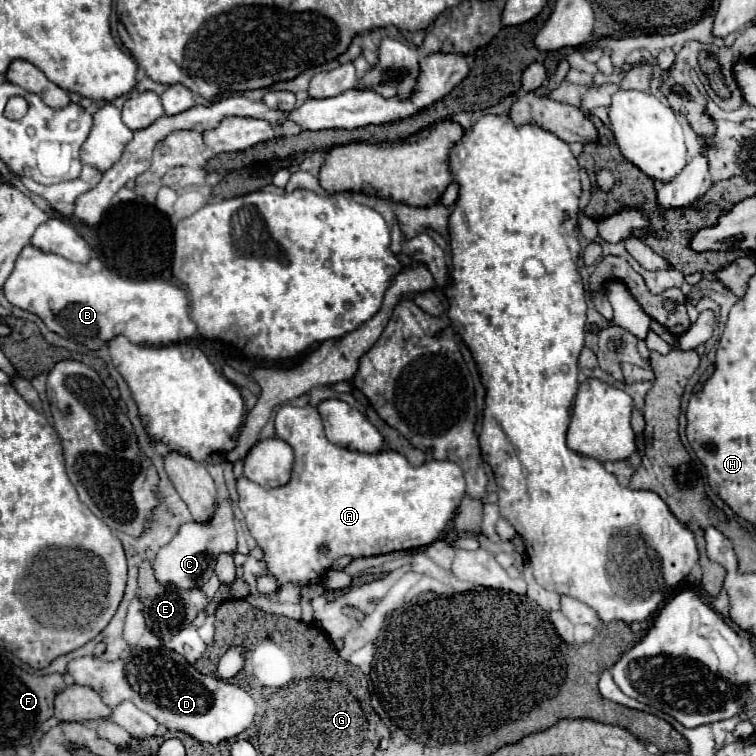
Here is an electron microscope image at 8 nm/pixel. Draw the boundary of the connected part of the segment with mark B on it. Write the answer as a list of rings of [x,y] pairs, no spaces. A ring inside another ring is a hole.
[[[27,245],[19,253],[17,265],[3,285],[3,293],[11,305],[35,313],[51,331],[77,339],[89,349],[99,349],[117,335],[147,345],[171,345],[197,335],[183,287],[163,279],[139,281],[121,277],[97,257],[89,265],[81,265]]]

